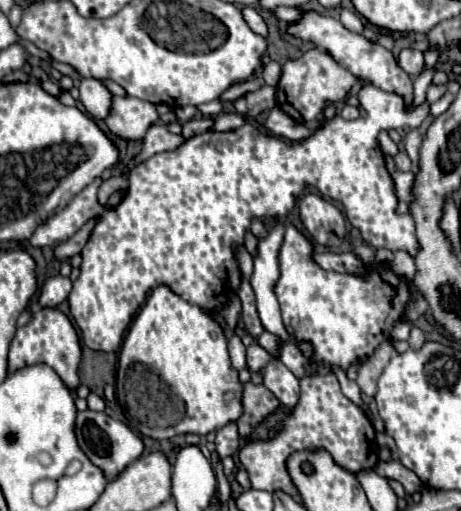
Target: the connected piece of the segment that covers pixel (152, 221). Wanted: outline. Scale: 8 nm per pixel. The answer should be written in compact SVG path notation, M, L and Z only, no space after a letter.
M365 83L359 91L361 107L365 109L365 117L357 121L347 121L340 115L327 120L313 135L303 139L301 143L289 145L279 137L265 135L257 127L245 123L239 129L231 131L205 131L191 139L183 141L183 147L175 151L163 151L153 155L149 161L137 165L129 175L129 191L123 201L107 209L97 201L100 178L95 179L89 187L85 187L75 199L59 213L49 217L43 225L35 229L29 243L33 247L41 245L55 245L67 241L88 220L97 219L85 249L81 251L81 275L73 283L69 293L69 309L71 315L81 329L83 341L89 349L95 351L117 351L125 337L125 331L137 313L137 309L145 303L147 295L159 287L167 285L175 295L187 299L189 303L197 305L207 313L219 313L225 303L237 293L241 285L241 271L237 263L235 249L243 245L245 231L249 229L253 219L261 221L275 221L285 217L297 197L305 191L305 185L317 187L321 195L339 201L345 209L347 219L355 229L359 229L365 243L373 247L385 247L391 251L405 249L409 255L415 257L417 253L417 239L415 239L415 223L409 213L397 215L397 197L393 179L385 167L385 155L377 143L377 135L381 129L395 129L395 127L419 127L425 117L429 115L429 103L441 99L445 95L445 85L431 85L427 91L427 103L417 107L413 113L405 113L404 100L394 93L387 93L377 89L371 83Z

